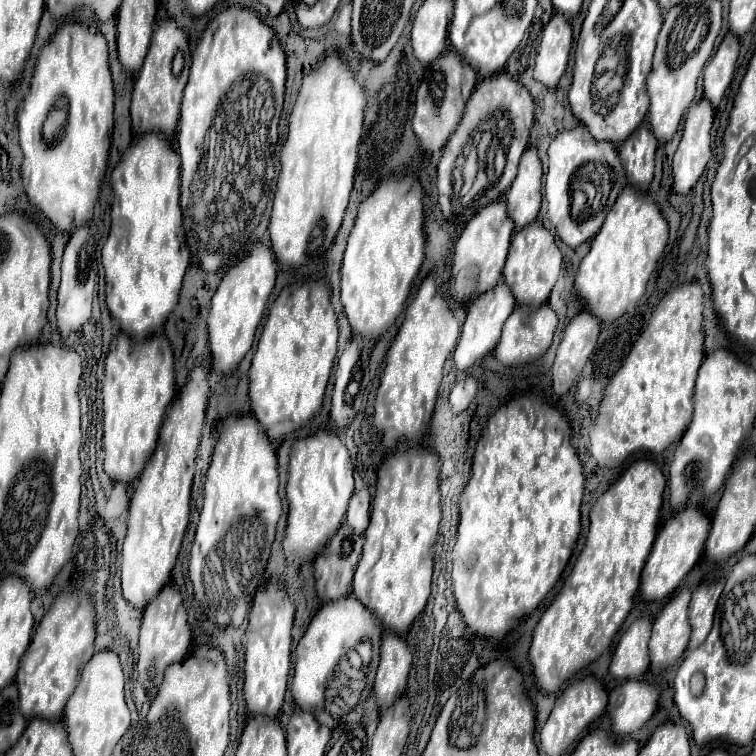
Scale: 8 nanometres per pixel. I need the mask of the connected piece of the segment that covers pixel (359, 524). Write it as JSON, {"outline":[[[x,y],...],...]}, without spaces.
{"outline":[[[361,489],[361,491],[355,491],[349,501],[345,521],[355,533],[363,533],[369,525],[369,499],[371,499],[369,491]]]}

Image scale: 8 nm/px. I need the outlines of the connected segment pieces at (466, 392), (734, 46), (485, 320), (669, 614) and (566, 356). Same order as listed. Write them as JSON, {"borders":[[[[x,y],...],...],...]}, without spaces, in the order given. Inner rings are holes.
{"borders":[[[[465,377],[465,379],[457,381],[453,391],[449,393],[449,403],[451,403],[453,411],[455,413],[465,411],[467,405],[473,401],[475,393],[477,393],[477,379],[475,377]]],[[[727,33],[725,39],[721,41],[717,53],[705,67],[705,97],[711,101],[713,107],[717,107],[733,79],[735,63],[739,55],[739,39],[733,33]]],[[[499,281],[491,291],[483,293],[481,297],[477,297],[469,309],[467,309],[467,317],[465,317],[465,323],[463,323],[463,331],[461,331],[461,337],[457,341],[457,347],[455,347],[455,365],[459,371],[465,371],[469,369],[477,359],[485,357],[489,351],[495,349],[497,341],[499,341],[499,335],[501,335],[501,327],[505,323],[505,319],[511,315],[511,311],[515,309],[515,299],[511,295],[511,289]]],[[[681,589],[657,615],[649,641],[653,673],[673,665],[687,649],[687,641],[691,637],[691,625],[687,619],[689,601],[691,591]]],[[[581,311],[571,319],[567,329],[563,331],[563,339],[557,347],[557,357],[553,363],[553,391],[557,395],[565,395],[571,385],[577,383],[577,377],[581,375],[585,361],[595,349],[597,337],[599,337],[601,321],[589,313]]]]}

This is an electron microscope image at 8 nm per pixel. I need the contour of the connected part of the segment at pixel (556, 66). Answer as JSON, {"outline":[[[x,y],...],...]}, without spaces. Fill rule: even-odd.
{"outline":[[[555,13],[543,29],[543,39],[539,45],[535,61],[535,79],[545,87],[555,89],[569,61],[571,51],[571,25],[569,19],[561,13]]]}

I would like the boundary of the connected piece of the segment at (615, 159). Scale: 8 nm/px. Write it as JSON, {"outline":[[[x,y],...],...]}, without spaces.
{"outline":[[[577,125],[575,129],[559,133],[549,145],[549,167],[547,167],[547,175],[545,175],[545,197],[547,197],[547,203],[549,203],[549,221],[557,229],[559,239],[573,249],[579,247],[583,241],[589,241],[597,235],[597,231],[601,229],[609,211],[609,209],[603,209],[589,217],[587,221],[575,221],[571,217],[571,211],[569,211],[569,181],[571,181],[571,175],[581,165],[585,165],[589,161],[603,161],[605,165],[611,167],[613,175],[619,175],[621,179],[625,177],[625,171],[623,171],[623,165],[621,165],[621,159],[617,155],[615,145],[609,143],[609,141],[595,141],[591,137],[591,133],[587,131],[587,127],[583,127],[583,125]]]}

